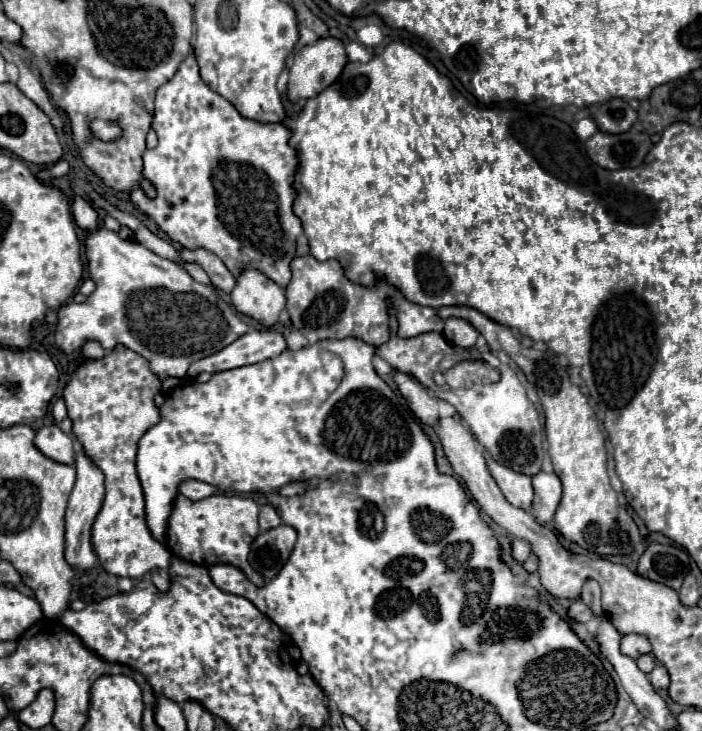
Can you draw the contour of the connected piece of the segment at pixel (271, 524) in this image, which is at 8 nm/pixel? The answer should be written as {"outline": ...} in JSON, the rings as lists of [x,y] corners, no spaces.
{"outline":[[[264,505],[260,507],[260,531],[268,531],[268,529],[274,529],[282,523],[280,515],[276,513],[276,509],[272,505]]]}

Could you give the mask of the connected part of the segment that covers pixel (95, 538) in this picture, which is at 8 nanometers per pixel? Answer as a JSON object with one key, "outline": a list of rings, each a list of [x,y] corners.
{"outline":[[[116,345],[100,359],[84,359],[64,387],[72,433],[86,457],[104,473],[106,495],[92,525],[92,545],[102,569],[118,577],[142,579],[156,567],[170,565],[170,551],[152,537],[146,525],[144,491],[136,473],[138,441],[160,421],[160,409],[154,403],[158,391],[160,379],[150,371],[148,359],[124,345]]]}

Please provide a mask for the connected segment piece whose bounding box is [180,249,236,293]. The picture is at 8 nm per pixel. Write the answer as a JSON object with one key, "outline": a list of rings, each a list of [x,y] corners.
{"outline":[[[182,249],[180,253],[182,253],[184,261],[198,263],[208,273],[208,277],[210,277],[210,281],[212,281],[214,287],[222,289],[224,293],[230,293],[234,289],[234,285],[236,285],[234,275],[226,269],[226,265],[214,253],[206,251],[206,249],[196,249],[196,251]]]}

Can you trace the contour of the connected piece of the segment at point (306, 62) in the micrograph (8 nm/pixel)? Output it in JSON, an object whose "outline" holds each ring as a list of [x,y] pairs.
{"outline":[[[334,37],[320,39],[316,45],[306,45],[294,55],[288,79],[288,99],[298,103],[300,99],[316,97],[342,73],[348,63],[342,41]]]}

